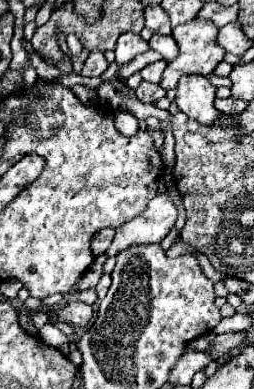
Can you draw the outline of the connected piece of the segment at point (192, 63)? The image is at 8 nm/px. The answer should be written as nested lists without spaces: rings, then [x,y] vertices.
[[[201,18],[185,22],[173,30],[173,38],[179,44],[179,56],[167,64],[163,72],[161,86],[165,90],[175,88],[185,74],[209,76],[215,70],[215,66],[225,58],[225,50],[215,44],[217,32],[219,28],[215,28],[213,22]]]

